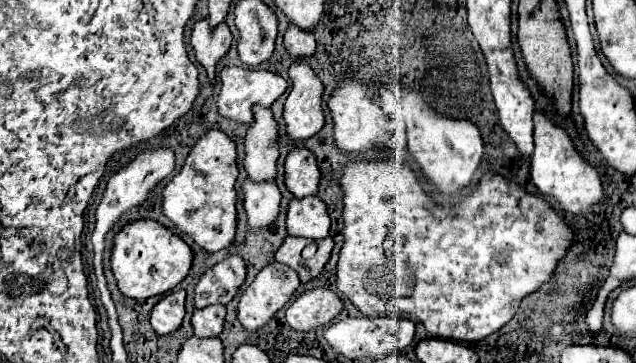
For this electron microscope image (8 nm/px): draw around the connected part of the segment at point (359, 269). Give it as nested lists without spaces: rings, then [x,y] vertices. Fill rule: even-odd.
[[[394,156],[384,162],[354,162],[344,168],[344,176],[342,176],[340,184],[344,188],[344,212],[342,212],[344,246],[340,250],[340,260],[338,260],[338,270],[336,270],[338,290],[344,292],[350,298],[350,302],[364,316],[380,316],[380,314],[390,314],[390,312],[402,312],[408,316],[416,316],[432,336],[444,338],[444,340],[478,342],[478,340],[486,338],[488,334],[498,332],[506,322],[512,320],[514,312],[520,306],[520,300],[550,280],[558,260],[566,254],[566,248],[574,240],[574,232],[564,224],[562,216],[546,200],[542,200],[538,196],[530,196],[524,188],[520,188],[518,184],[512,184],[512,182],[506,182],[500,176],[486,174],[480,180],[478,188],[466,200],[462,200],[454,206],[438,206],[430,196],[426,196],[426,192],[420,188],[414,172],[410,170],[410,166],[404,162],[402,156]]]

